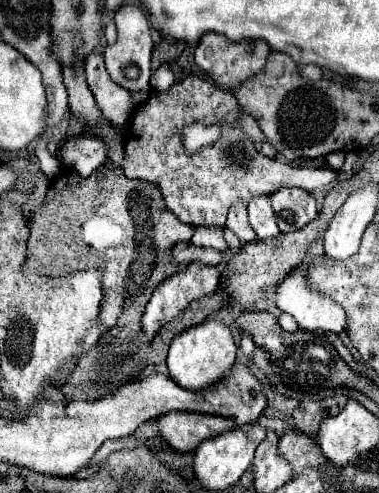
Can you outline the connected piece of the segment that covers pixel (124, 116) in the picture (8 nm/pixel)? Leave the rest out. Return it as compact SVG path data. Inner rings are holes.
M92 52L86 58L84 68L86 68L86 82L92 90L96 104L102 110L104 118L116 126L124 126L134 112L134 102L130 98L130 92L122 90L122 86L118 86L116 82L110 80L102 54Z

